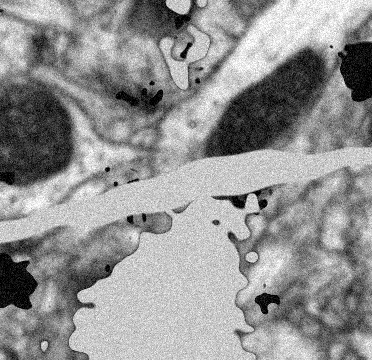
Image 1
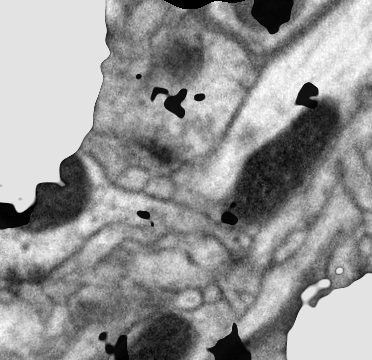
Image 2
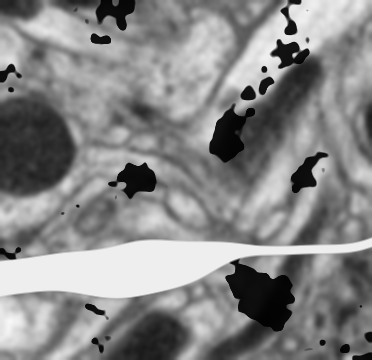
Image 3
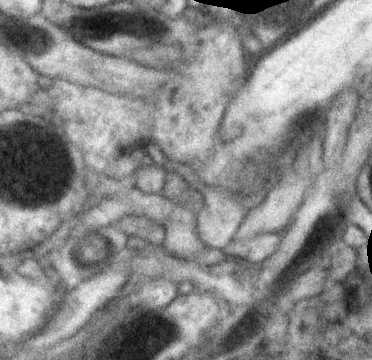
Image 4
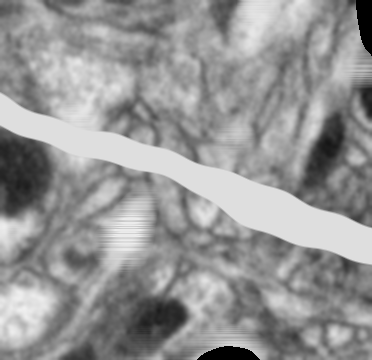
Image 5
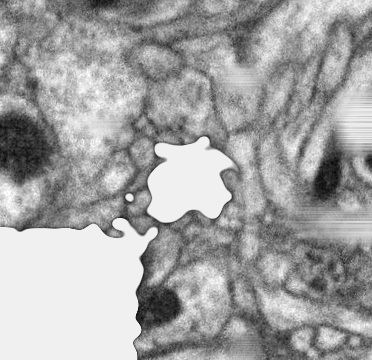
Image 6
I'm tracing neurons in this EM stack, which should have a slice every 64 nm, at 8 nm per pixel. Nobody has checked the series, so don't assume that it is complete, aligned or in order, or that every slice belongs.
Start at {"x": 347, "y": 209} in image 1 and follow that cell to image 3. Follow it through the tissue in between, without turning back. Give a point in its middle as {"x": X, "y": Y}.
{"x": 327, "y": 261}

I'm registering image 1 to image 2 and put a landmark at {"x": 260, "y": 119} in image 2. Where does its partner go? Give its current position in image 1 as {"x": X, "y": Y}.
{"x": 247, "y": 65}

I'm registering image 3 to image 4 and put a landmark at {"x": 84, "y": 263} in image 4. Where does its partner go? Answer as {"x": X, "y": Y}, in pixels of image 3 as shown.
{"x": 89, "y": 231}

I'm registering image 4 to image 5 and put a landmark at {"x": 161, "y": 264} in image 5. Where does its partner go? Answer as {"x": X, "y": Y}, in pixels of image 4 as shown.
{"x": 164, "y": 283}

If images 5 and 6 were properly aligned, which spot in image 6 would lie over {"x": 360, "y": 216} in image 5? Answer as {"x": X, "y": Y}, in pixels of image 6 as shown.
{"x": 349, "y": 257}

